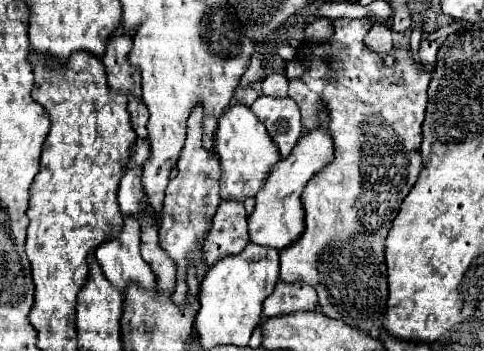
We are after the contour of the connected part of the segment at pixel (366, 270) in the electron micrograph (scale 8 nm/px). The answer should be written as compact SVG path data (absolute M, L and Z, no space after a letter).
M369 17L363 19L335 19L333 35L327 43L303 41L297 57L305 63L305 73L289 81L289 97L301 109L303 129L313 129L313 117L321 111L329 113L329 135L333 137L333 161L313 175L305 189L305 231L297 243L281 251L281 279L305 281L315 287L319 307L331 319L347 321L351 327L371 331L387 307L387 267L385 267L385 237L393 219L411 187L415 185L423 159L421 159L421 123L425 119L427 87L431 71L421 65L411 51L397 49L395 63L387 67L383 59L365 47L363 37L369 29Z

